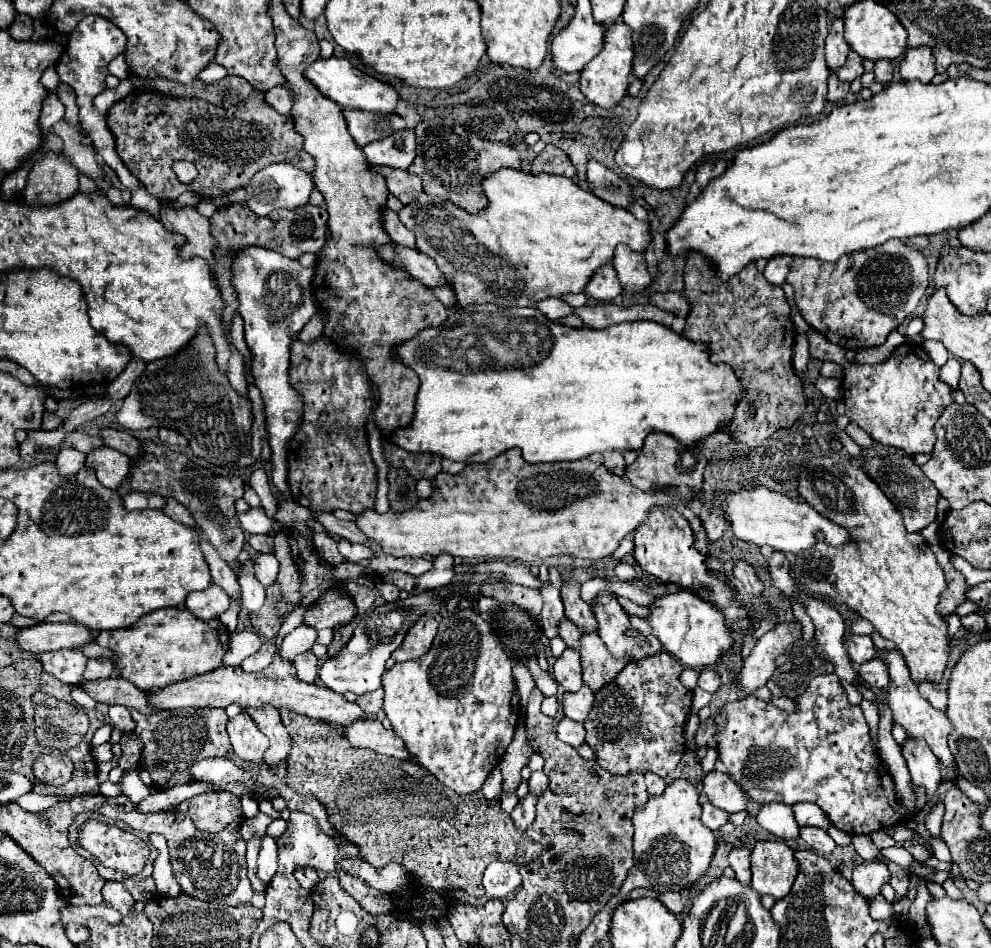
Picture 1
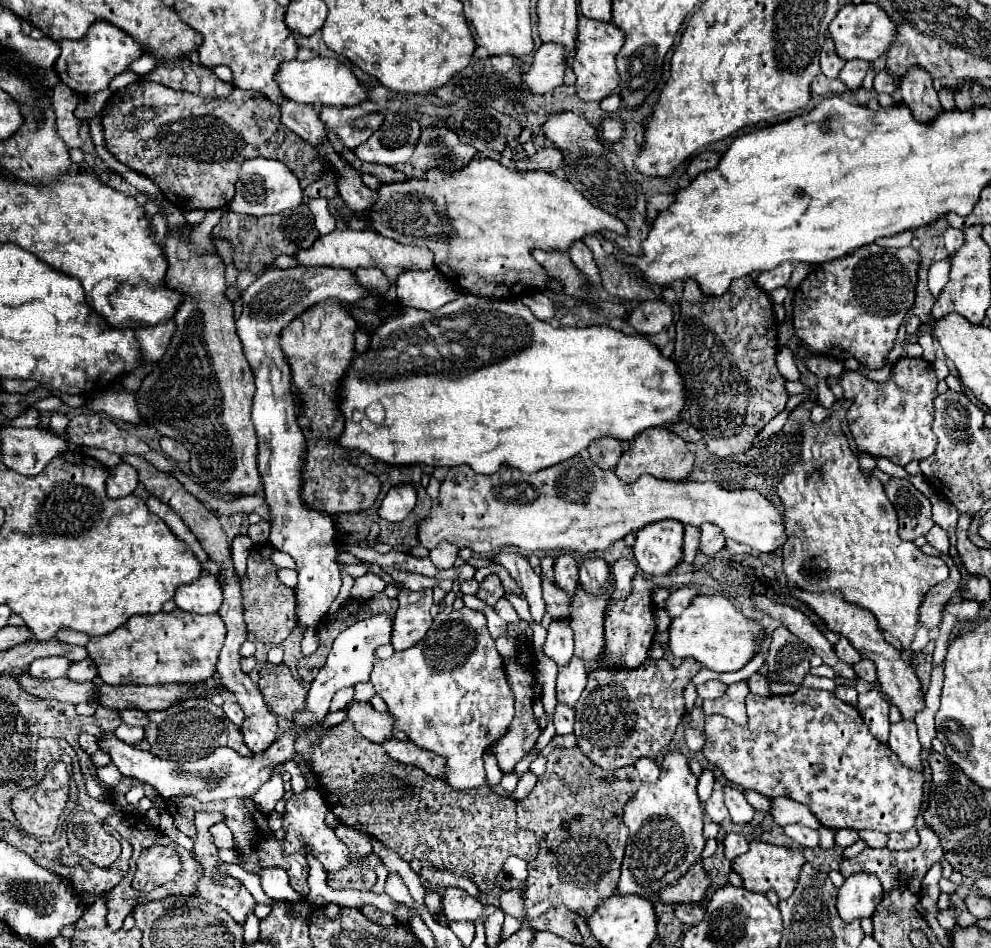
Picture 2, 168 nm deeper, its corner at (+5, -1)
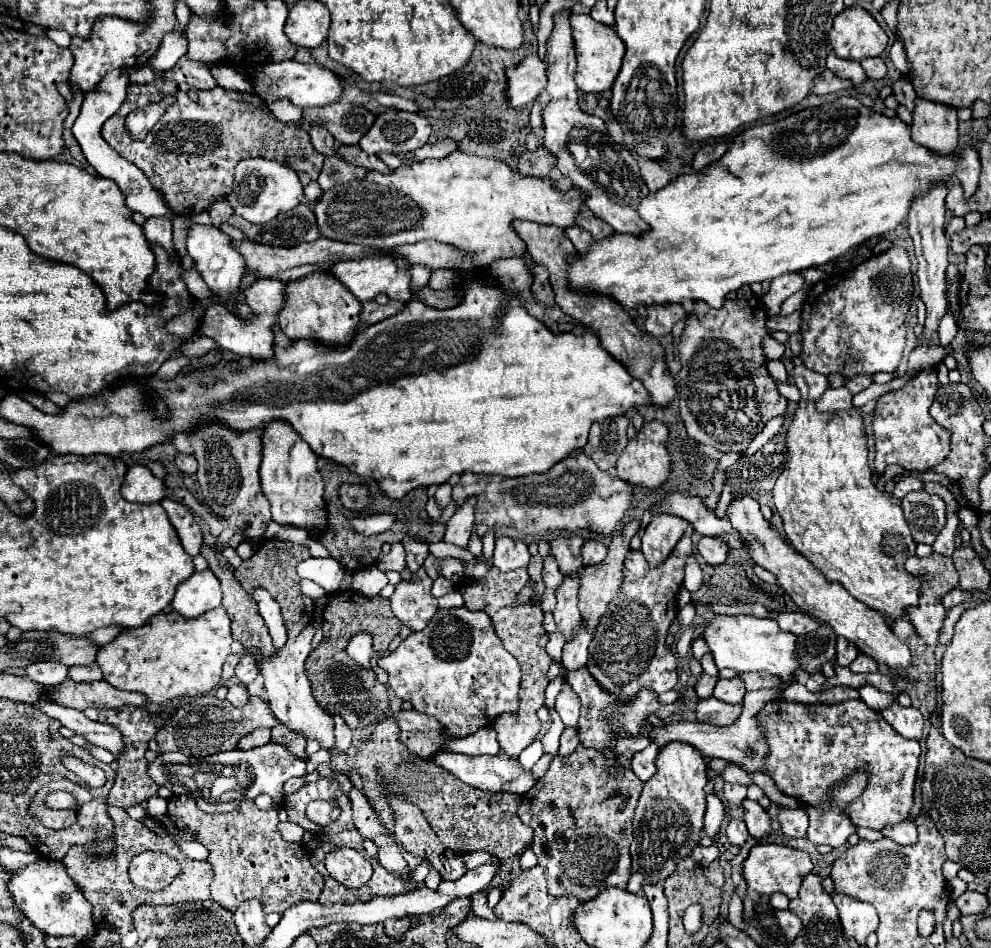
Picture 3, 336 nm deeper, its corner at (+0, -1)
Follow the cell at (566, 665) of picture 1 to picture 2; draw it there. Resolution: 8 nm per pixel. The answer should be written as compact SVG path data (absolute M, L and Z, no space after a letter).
M553 621L547 629L547 639L543 643L543 651L547 657L551 657L557 667L569 665L573 657L573 633L567 621Z

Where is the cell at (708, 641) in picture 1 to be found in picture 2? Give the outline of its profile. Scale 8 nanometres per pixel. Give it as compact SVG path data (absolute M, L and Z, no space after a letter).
M697 595L691 605L679 615L671 619L669 625L669 651L673 653L673 657L677 659L687 659L693 657L695 661L699 661L703 667L711 669L711 671L737 671L741 667L745 667L749 663L749 659L757 653L757 643L763 637L763 627L755 625L751 619L747 619L729 599L715 595L715 597L705 597L705 595Z

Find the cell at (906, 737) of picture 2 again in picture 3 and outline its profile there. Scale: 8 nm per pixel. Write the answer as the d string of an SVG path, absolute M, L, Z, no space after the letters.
M898 701L890 703L884 711L882 717L902 735L908 739L920 739L922 737L922 725L924 717L918 709L914 707L902 707Z

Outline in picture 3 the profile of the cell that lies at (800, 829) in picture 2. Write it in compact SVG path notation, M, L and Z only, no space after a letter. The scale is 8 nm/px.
M780 807L778 813L778 821L782 827L782 833L788 837L806 837L806 829L808 829L808 815L804 813L804 809L784 809Z

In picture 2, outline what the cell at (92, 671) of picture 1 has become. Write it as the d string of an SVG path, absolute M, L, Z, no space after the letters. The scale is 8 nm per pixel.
M87 657L79 663L71 663L71 669L67 671L67 677L71 681L77 681L77 683L85 683L85 681L97 681L97 675L99 671L95 669L95 663Z

